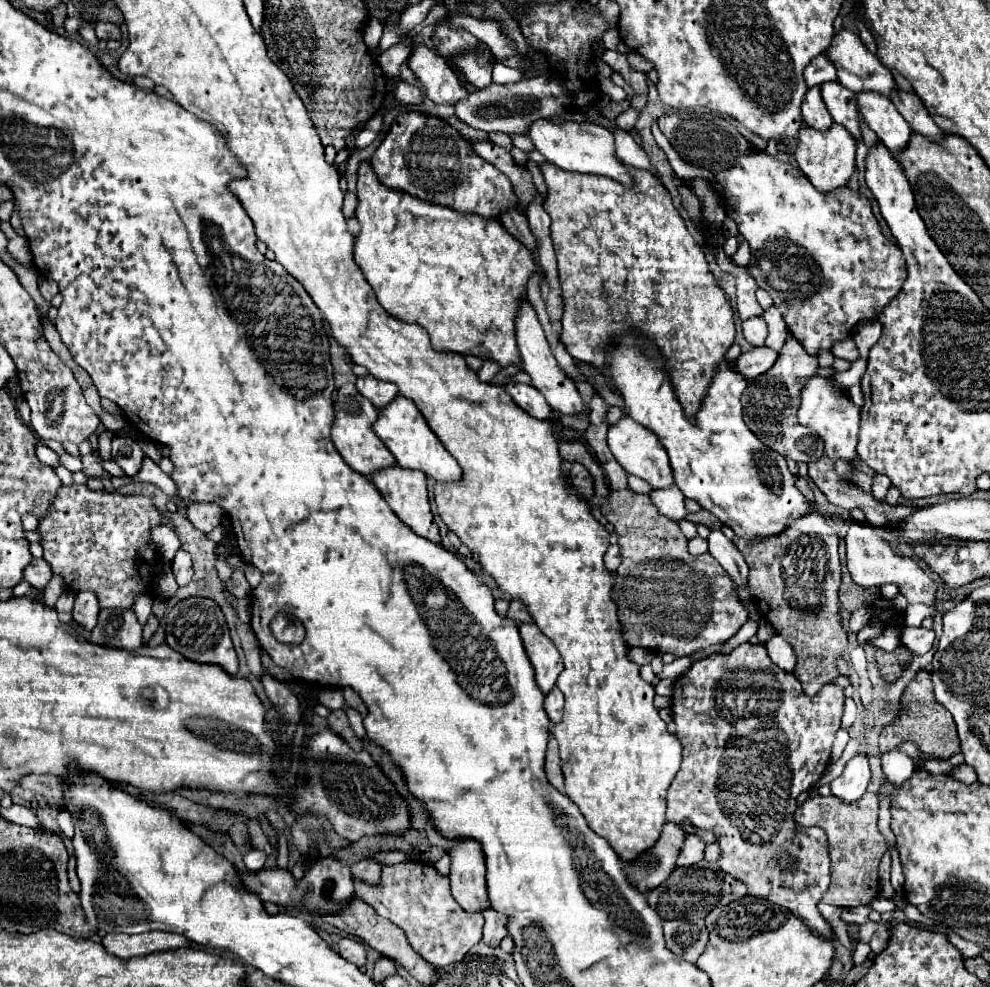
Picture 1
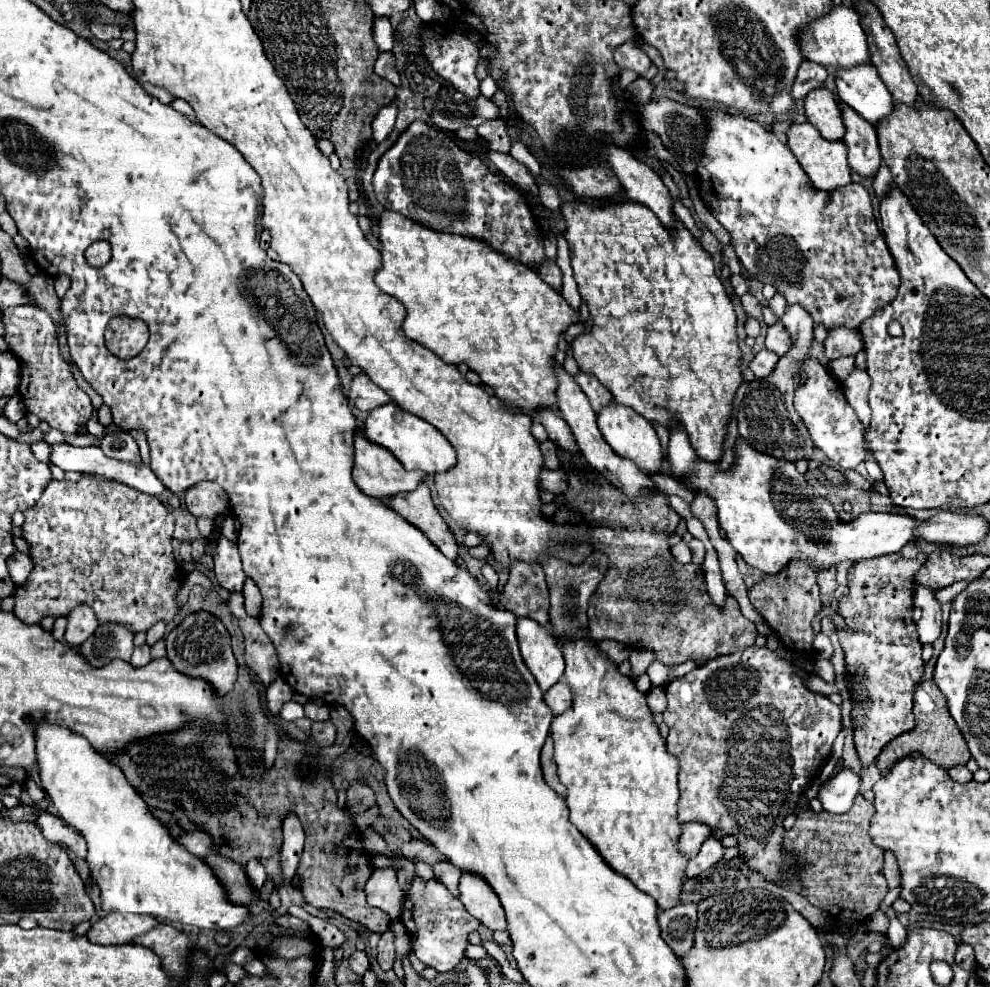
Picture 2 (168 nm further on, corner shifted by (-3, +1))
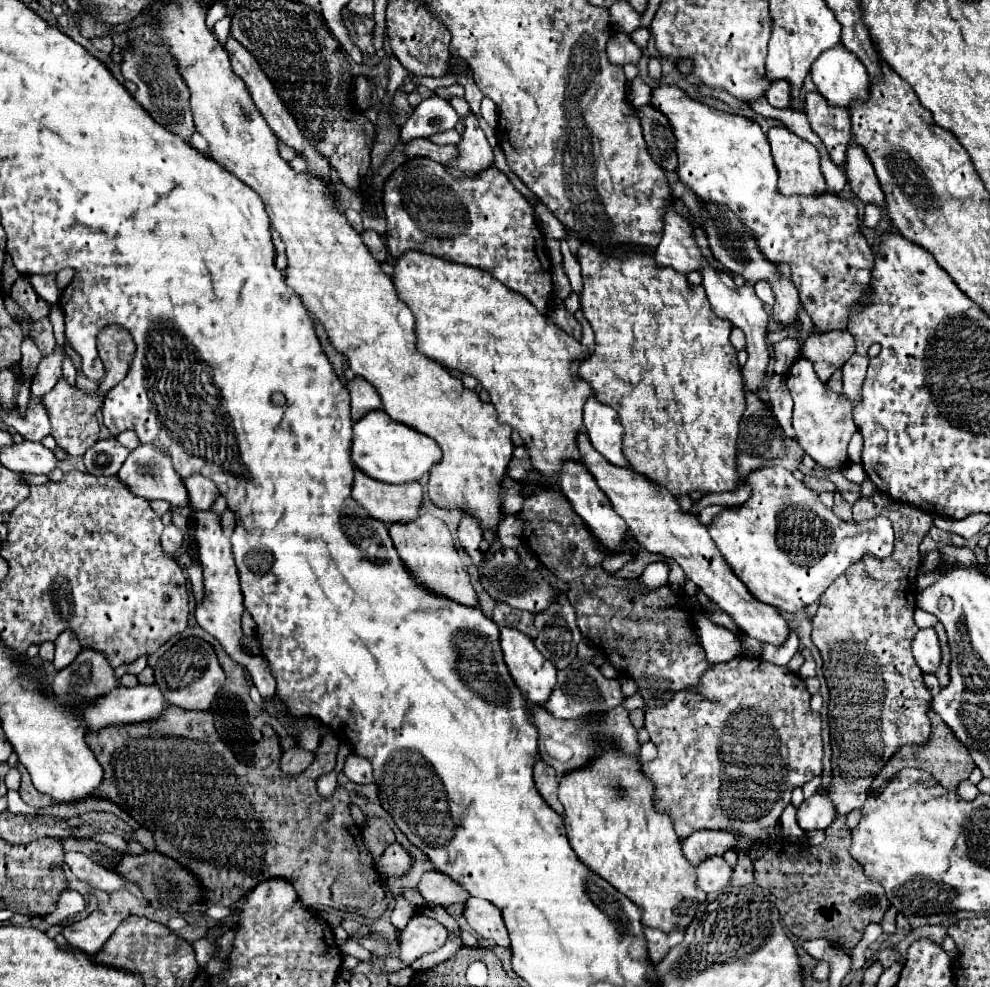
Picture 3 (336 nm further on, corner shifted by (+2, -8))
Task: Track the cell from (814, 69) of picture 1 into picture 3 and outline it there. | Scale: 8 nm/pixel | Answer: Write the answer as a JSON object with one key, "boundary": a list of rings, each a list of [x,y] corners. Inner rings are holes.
{"boundary":[[[778,79],[772,83],[770,91],[768,91],[768,103],[772,107],[788,107],[792,99],[792,85],[786,79]]]}

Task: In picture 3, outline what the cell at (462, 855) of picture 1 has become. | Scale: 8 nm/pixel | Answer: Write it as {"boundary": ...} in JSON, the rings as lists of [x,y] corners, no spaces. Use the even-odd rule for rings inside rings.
{"boundary":[[[468,899],[464,903],[464,919],[474,929],[476,935],[494,941],[500,947],[510,945],[502,915],[492,903],[488,903],[484,899]]]}

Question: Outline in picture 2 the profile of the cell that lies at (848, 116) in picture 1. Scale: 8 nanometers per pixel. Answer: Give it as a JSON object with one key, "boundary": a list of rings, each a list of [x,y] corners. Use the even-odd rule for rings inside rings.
{"boundary":[[[841,104],[843,120],[845,120],[845,144],[849,150],[849,168],[855,170],[861,178],[873,178],[881,166],[881,154],[879,154],[879,142],[877,132],[865,118],[861,118],[857,112],[849,110],[849,106]]]}

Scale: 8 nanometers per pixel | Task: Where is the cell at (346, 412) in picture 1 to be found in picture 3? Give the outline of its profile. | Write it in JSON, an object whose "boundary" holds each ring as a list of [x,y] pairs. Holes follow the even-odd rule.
{"boundary":[[[356,469],[352,499],[366,509],[366,513],[384,523],[416,519],[422,505],[422,485],[418,481],[406,485],[388,485],[364,475]]]}

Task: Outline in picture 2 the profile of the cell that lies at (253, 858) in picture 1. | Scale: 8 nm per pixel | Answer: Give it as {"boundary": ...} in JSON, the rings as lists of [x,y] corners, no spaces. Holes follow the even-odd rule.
{"boundary":[[[251,860],[247,866],[245,866],[245,874],[249,878],[249,886],[253,886],[255,892],[261,890],[263,882],[265,882],[265,870],[261,866],[259,860]]]}

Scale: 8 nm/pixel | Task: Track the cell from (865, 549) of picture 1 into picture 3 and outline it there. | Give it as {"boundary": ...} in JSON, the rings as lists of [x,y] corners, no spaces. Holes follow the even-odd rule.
{"boundary":[[[930,627],[920,629],[912,641],[912,653],[922,671],[934,673],[940,665],[940,645],[936,631]]]}

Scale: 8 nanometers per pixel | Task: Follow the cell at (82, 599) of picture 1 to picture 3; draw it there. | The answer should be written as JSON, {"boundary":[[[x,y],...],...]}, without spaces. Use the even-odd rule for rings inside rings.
{"boundary":[[[62,631],[54,643],[56,643],[56,657],[54,657],[56,669],[68,667],[68,663],[72,663],[76,655],[82,651],[80,641],[72,631]]]}

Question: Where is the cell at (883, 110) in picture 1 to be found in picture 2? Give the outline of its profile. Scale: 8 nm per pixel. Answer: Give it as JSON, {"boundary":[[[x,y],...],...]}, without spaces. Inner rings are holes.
{"boundary":[[[873,64],[837,70],[835,86],[837,98],[873,126],[893,110],[893,96]]]}

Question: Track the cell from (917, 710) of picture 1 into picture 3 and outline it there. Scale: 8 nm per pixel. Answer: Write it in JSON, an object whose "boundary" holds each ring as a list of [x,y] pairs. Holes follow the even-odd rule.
{"boundary":[[[930,707],[928,709],[928,717],[932,721],[932,733],[928,737],[928,741],[924,745],[904,745],[900,747],[892,757],[890,761],[884,765],[884,769],[876,775],[876,779],[872,781],[872,791],[880,789],[888,779],[892,779],[898,771],[902,771],[904,767],[918,767],[918,769],[924,769],[928,771],[930,775],[934,775],[936,781],[940,781],[940,785],[944,785],[948,791],[954,791],[956,785],[964,779],[970,777],[972,769],[974,769],[974,763],[972,763],[972,757],[968,755],[966,747],[952,735],[950,727],[936,715],[936,711]]]}

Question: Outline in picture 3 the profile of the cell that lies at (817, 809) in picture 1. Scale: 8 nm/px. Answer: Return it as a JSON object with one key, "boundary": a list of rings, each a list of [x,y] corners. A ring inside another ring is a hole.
{"boundary":[[[838,815],[826,829],[826,839],[816,847],[798,847],[794,843],[774,843],[762,859],[754,863],[756,885],[776,897],[776,907],[786,929],[804,941],[824,937],[842,949],[854,949],[870,921],[880,923],[888,909],[884,887],[870,881],[862,865],[848,853],[852,831],[846,827],[848,815]]]}

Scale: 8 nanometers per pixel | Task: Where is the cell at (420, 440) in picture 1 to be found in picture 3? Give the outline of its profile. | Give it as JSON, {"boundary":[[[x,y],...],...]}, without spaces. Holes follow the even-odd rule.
{"boundary":[[[382,409],[364,415],[360,421],[354,423],[352,431],[354,431],[352,463],[372,479],[378,479],[384,483],[400,485],[400,483],[418,481],[442,459],[442,449],[436,445],[436,441],[432,441],[428,435],[418,433],[412,427],[406,427],[404,423],[394,421]]]}

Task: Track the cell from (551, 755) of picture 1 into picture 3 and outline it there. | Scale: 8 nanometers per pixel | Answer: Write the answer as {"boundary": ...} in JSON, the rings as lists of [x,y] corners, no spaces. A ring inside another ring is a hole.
{"boundary":[[[538,759],[536,765],[534,765],[534,783],[536,783],[536,789],[540,791],[540,795],[544,797],[544,801],[546,801],[558,815],[562,815],[562,813],[564,813],[564,807],[560,805],[560,801],[558,801],[558,797],[556,797],[558,775],[556,775],[556,771],[554,771],[544,759]]]}

